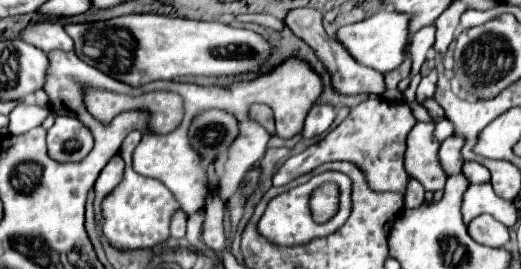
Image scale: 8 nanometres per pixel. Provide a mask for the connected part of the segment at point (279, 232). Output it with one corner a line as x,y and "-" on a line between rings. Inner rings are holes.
326,171
313,176
309,181
289,190
289,192
283,192
283,194
279,194
277,198
273,198
273,200
267,204
267,210
265,210
265,214
261,216
257,228
259,228
259,234
265,236
271,244
277,244
277,246
299,246
299,244
307,244
307,242
311,242
311,240
315,240
315,238
323,238
323,236
335,232
335,230
338,230
345,224
345,220
347,220
349,214
351,214
351,180
341,172
-
326,181
335,182
340,188
339,214
337,214
333,220
329,220
324,224
317,224
317,222
311,218
309,196
311,196
311,192
313,192
315,188

